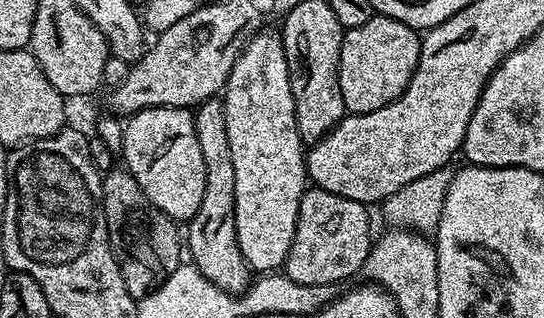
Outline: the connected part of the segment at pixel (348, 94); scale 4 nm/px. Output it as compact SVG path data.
M375 16L368 24L346 30L342 35L338 69L340 96L346 105L346 113L376 112L376 108L384 108L384 104L392 104L392 100L399 98L416 72L421 47L419 31L395 18Z

